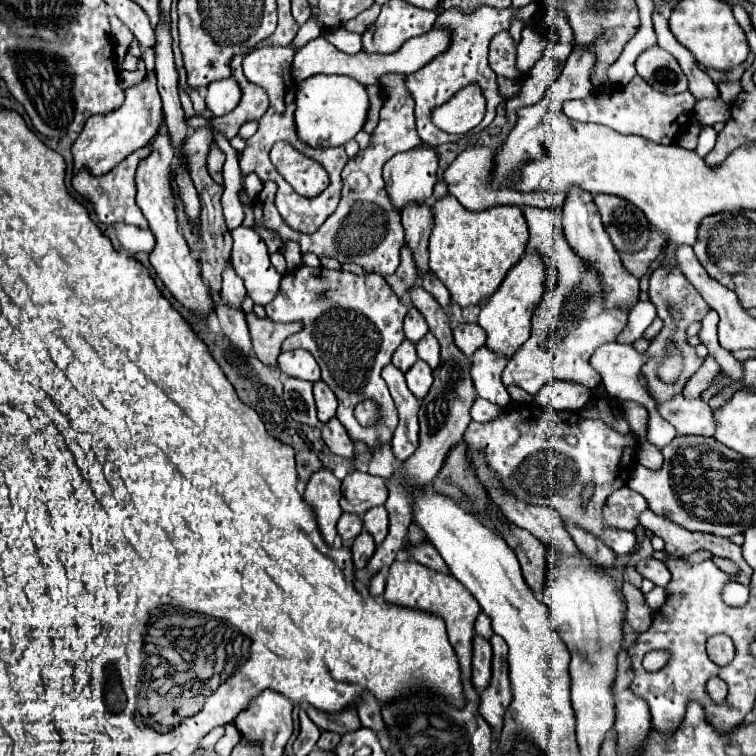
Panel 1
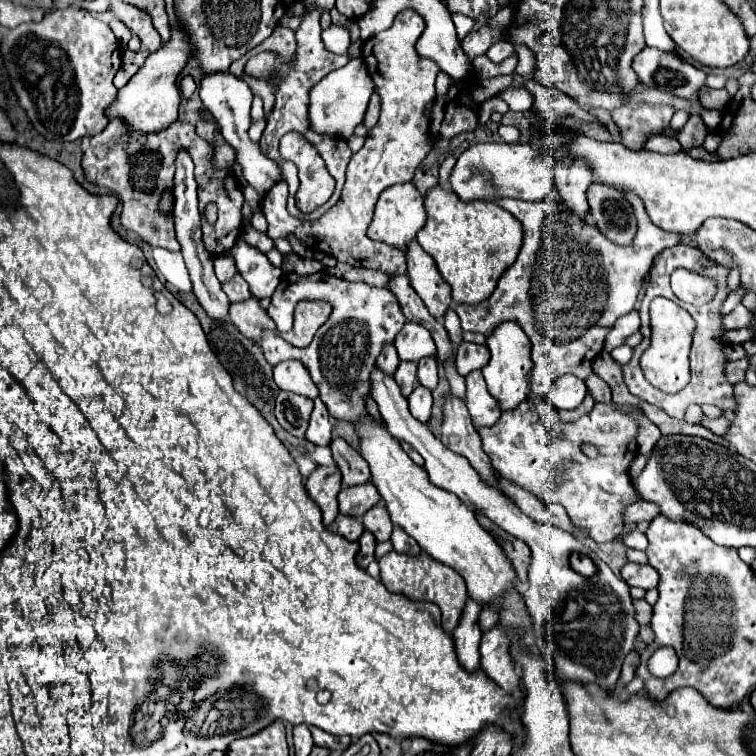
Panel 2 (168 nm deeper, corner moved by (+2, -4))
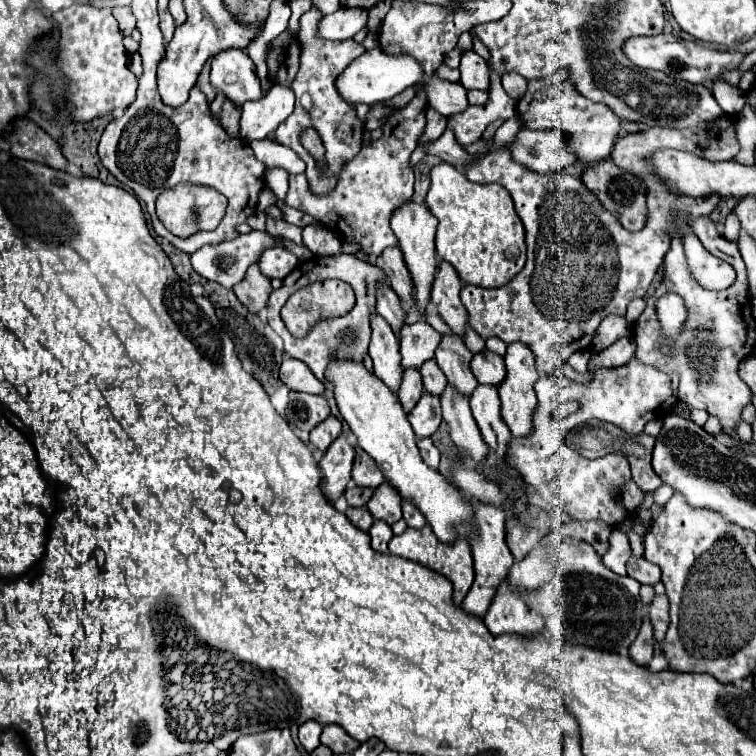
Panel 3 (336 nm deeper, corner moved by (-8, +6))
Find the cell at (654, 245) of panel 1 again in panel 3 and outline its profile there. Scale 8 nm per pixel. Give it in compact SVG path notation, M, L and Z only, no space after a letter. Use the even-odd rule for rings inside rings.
M724 116L722 120L708 124L706 128L702 126L694 126L694 128L684 128L684 130L676 130L676 128L646 128L642 132L636 134L628 134L624 138L620 138L612 150L612 160L620 168L626 172L632 173L636 178L640 178L646 185L646 199L648 207L648 220L646 226L640 232L628 232L624 230L618 220L602 208L600 200L590 194L590 190L582 184L582 180L578 176L572 174L556 174L556 176L534 176L534 172L530 172L528 168L522 168L520 164L514 164L514 160L510 160L510 156L506 156L506 152L494 152L490 156L486 156L486 160L482 160L482 164L474 164L474 168L466 168L466 176L472 182L494 182L504 186L516 206L518 216L524 222L526 228L526 244L528 244L528 260L526 266L518 272L518 276L514 276L512 284L506 284L502 288L496 290L486 290L486 288L478 288L478 286L464 286L460 292L462 304L468 310L468 324L482 336L498 336L508 344L508 332L510 332L510 342L522 340L526 344L530 344L534 356L536 356L536 368L540 374L544 376L554 376L556 368L574 352L584 350L584 342L586 332L582 330L582 324L600 324L602 318L606 316L626 316L626 306L630 300L634 298L642 298L654 278L659 267L663 264L663 258L670 246L672 232L680 230L685 246L685 251L689 253L689 259L686 259L692 278L706 290L726 290L734 284L736 280L736 272L730 264L726 264L724 260L712 256L706 250L700 240L696 238L696 234L690 230L686 220L694 220L700 216L710 214L718 200L714 200L714 196L710 196L710 200L690 200L685 196L676 197L672 194L664 184L658 182L658 178L652 174L650 166L646 164L646 156L650 156L654 150L660 148L676 148L676 150L686 150L692 154L698 154L702 158L708 160L732 160L738 150L740 144L736 140L736 130L734 130L734 122ZM576 340L582 340L582 346L574 346Z

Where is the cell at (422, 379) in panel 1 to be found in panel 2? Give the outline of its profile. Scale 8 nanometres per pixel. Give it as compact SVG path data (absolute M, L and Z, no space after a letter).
M416 386L416 390L408 396L408 404L410 404L410 412L416 420L420 420L422 424L430 422L430 410L432 410L432 392L426 390L424 386Z

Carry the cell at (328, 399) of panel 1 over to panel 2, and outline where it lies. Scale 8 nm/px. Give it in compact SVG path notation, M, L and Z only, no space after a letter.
M320 398L314 400L314 412L310 416L310 426L308 426L304 438L316 446L330 446L330 442L332 442L330 416Z

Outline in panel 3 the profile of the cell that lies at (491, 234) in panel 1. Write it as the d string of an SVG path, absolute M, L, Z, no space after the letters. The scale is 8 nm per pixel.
M442 162L430 172L430 190L426 206L438 218L436 252L448 260L464 284L482 288L502 288L526 262L526 240L520 216L506 188L500 184L476 184L464 172Z

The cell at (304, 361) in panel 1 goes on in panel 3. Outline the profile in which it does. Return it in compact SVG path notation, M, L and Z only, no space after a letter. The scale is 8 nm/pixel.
M288 358L280 366L280 380L290 388L298 392L308 392L308 394L324 394L324 384L306 368L302 360Z

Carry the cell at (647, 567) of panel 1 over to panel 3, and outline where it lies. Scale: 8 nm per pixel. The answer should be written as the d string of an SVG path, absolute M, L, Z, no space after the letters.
M632 556L626 566L628 566L628 576L638 580L640 584L654 586L656 582L660 582L660 568L656 564L652 564L652 562L648 562L646 558Z

